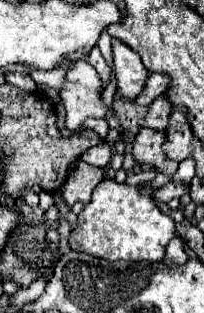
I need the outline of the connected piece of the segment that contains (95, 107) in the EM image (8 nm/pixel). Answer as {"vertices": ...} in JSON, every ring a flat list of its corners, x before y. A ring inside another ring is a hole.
{"vertices":[[77,61,65,73,65,83,59,89,59,97,67,111,65,127,69,131,77,131,77,127,89,117,107,115,107,107,101,101,99,87,101,81,97,71,85,61]]}

